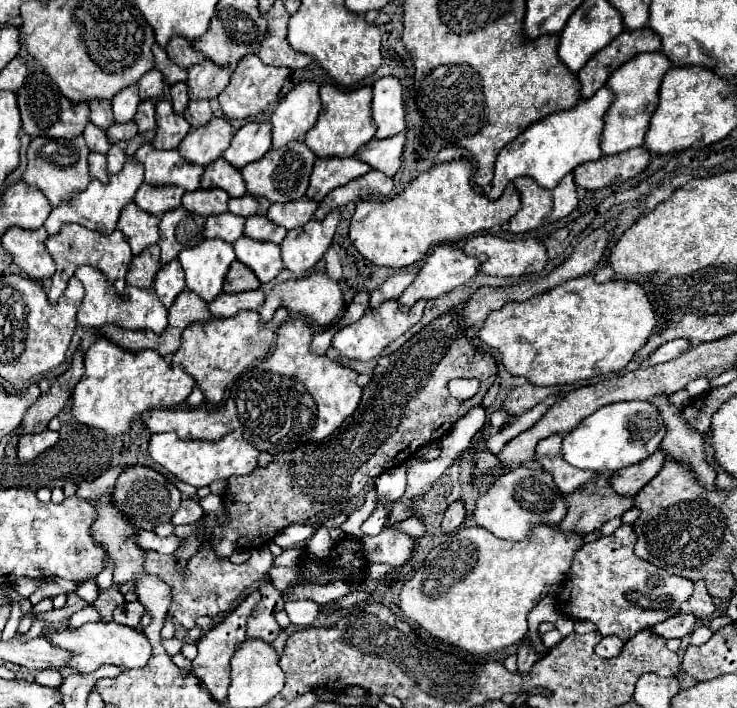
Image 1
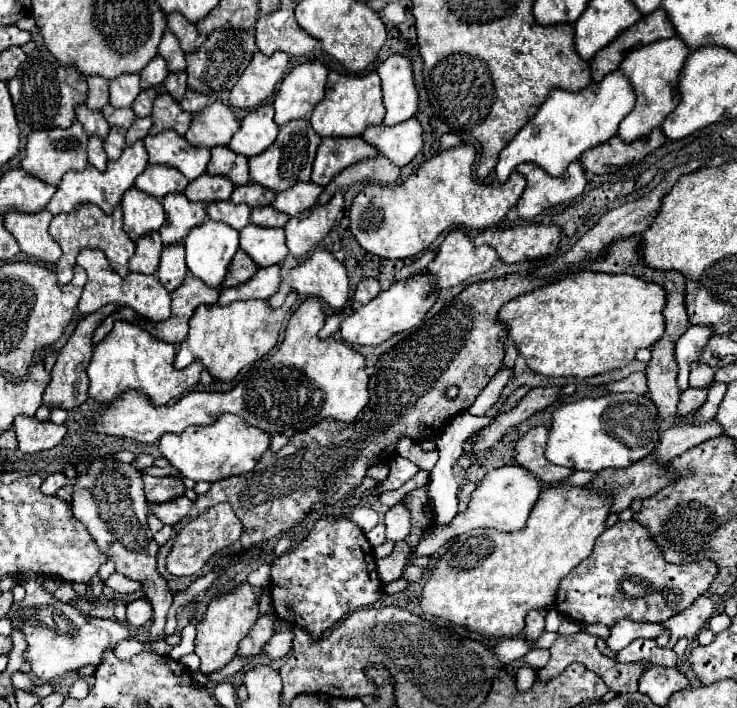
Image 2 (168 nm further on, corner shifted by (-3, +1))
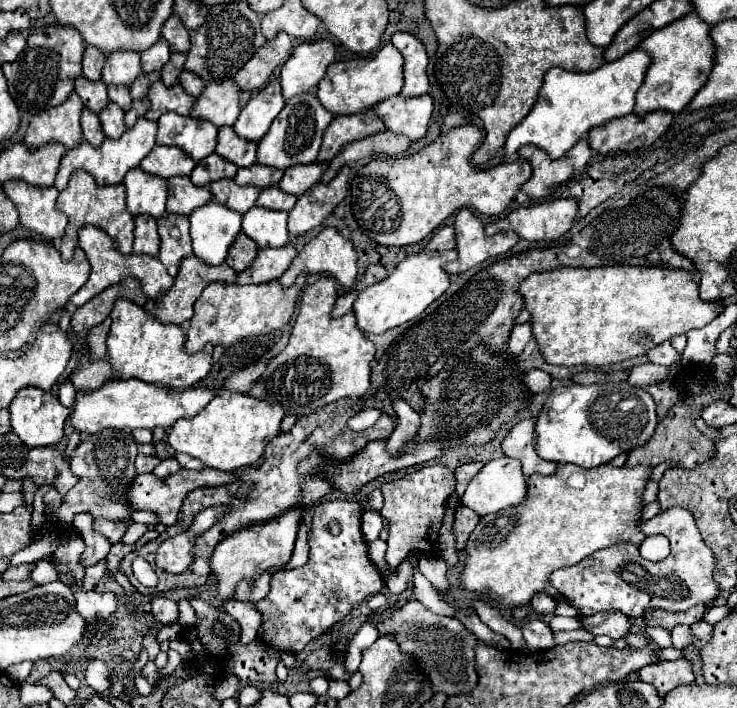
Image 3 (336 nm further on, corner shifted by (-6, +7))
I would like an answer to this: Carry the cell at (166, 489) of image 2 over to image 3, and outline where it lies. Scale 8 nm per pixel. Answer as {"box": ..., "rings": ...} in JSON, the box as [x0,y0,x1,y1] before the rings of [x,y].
{"box":[154,459,180,477],"rings":[[[164,459],[164,461],[160,461],[160,465],[154,469],[154,475],[158,475],[158,477],[168,477],[168,475],[176,473],[178,469],[180,469],[180,465],[178,465],[176,459]]]}

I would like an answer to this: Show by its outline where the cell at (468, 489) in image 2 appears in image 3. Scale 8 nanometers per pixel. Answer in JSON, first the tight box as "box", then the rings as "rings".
{"box":[454,463,484,497],"rings":[[[468,463],[468,465],[462,465],[462,467],[458,467],[458,469],[454,471],[456,481],[458,481],[458,487],[456,487],[458,497],[462,497],[462,495],[464,495],[466,485],[468,485],[468,483],[470,483],[470,479],[472,479],[480,469],[482,469],[482,465],[484,465],[484,463]]]}

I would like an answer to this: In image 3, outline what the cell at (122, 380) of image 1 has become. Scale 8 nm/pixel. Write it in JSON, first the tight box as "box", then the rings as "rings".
{"box":[108,299,212,389],"rings":[[[118,299],[112,313],[112,329],[108,335],[108,359],[114,367],[114,377],[118,379],[142,379],[168,389],[186,389],[200,383],[212,369],[212,345],[206,345],[198,353],[188,353],[184,349],[186,333],[174,323],[162,323],[154,319],[148,311],[132,303],[130,299]]]}

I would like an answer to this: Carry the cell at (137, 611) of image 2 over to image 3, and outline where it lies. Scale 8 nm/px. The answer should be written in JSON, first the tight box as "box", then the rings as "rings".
{"box":[150,597,178,625],"rings":[[[156,597],[150,601],[152,605],[152,615],[156,621],[162,625],[172,625],[178,621],[178,603],[166,597]]]}

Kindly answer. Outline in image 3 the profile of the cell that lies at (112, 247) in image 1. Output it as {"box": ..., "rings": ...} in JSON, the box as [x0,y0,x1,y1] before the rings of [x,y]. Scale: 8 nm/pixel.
{"box":[56,171,134,261],"rings":[[[74,171],[74,175],[70,177],[70,183],[66,187],[66,191],[62,191],[58,195],[58,203],[56,207],[60,211],[66,213],[68,217],[68,225],[66,225],[66,235],[62,237],[62,245],[60,245],[60,253],[64,261],[70,261],[74,255],[74,247],[78,245],[78,229],[92,223],[96,227],[102,227],[112,239],[116,239],[122,233],[122,247],[116,247],[120,253],[130,255],[132,253],[132,231],[134,231],[134,219],[126,209],[126,189],[124,183],[118,185],[106,185],[106,187],[98,187],[98,183],[94,183],[92,175],[86,175],[86,171]]]}

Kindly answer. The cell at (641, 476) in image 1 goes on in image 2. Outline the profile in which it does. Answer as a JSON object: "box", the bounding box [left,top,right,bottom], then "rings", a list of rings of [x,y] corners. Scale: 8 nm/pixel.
{"box":[655,419,721,465],"rings":[[[713,419],[705,425],[691,425],[691,423],[677,423],[675,427],[669,427],[667,431],[663,431],[663,437],[657,445],[657,451],[655,451],[655,461],[659,465],[667,465],[673,457],[685,453],[687,449],[707,441],[707,439],[713,439],[713,437],[719,437],[721,435],[721,425]]]}

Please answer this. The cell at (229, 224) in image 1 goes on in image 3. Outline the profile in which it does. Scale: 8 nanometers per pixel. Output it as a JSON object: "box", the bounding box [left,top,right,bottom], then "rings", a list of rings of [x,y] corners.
{"box":[210,179,260,213],"rings":[[[232,179],[210,183],[210,191],[218,203],[232,207],[238,213],[246,213],[250,207],[254,207],[260,195],[258,187],[238,187]]]}

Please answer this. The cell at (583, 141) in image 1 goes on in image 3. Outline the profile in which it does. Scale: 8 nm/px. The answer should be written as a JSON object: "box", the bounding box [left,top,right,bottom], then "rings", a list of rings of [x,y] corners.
{"box":[504,51,650,159],"rings":[[[630,51],[626,57],[608,61],[590,73],[572,73],[566,69],[550,69],[544,75],[538,99],[530,113],[508,133],[504,143],[506,155],[514,155],[522,145],[534,143],[542,147],[552,159],[562,157],[578,139],[582,139],[592,127],[604,125],[610,119],[624,117],[634,111],[634,95],[644,81],[646,67],[650,67],[650,55],[646,51]]]}

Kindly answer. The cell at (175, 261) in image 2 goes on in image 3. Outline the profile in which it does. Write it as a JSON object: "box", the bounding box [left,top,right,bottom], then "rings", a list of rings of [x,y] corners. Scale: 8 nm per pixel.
{"box":[156,211,192,277],"rings":[[[168,211],[156,219],[160,233],[160,253],[158,259],[164,263],[168,273],[176,277],[180,261],[192,253],[188,217],[186,215],[170,215]]]}

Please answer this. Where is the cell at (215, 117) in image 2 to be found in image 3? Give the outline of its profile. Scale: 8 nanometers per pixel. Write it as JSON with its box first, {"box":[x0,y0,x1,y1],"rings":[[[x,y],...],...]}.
{"box":[190,81,240,127],"rings":[[[236,81],[208,83],[204,93],[196,99],[190,115],[208,119],[216,127],[232,125],[240,115],[238,95],[240,95],[240,87],[236,85]]]}

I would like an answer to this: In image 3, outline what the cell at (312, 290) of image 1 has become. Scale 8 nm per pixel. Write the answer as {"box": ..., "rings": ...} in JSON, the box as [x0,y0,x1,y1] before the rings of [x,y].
{"box":[280,227,358,289],"rings":[[[326,227],[326,229],[322,229],[314,239],[310,239],[310,241],[304,245],[304,249],[294,257],[294,261],[290,263],[290,267],[284,271],[280,283],[282,283],[284,287],[290,287],[290,285],[294,285],[298,273],[308,271],[308,273],[324,273],[324,275],[330,275],[330,277],[334,277],[344,289],[350,289],[350,287],[354,285],[354,281],[356,281],[356,275],[358,275],[356,259],[358,259],[358,255],[356,255],[356,251],[354,251],[352,241],[344,239],[344,237],[338,233],[336,227]]]}

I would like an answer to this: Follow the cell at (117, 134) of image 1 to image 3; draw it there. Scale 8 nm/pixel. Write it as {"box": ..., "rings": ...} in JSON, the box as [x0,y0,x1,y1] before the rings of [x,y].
{"box":[108,87,132,111],"rings":[[[108,87],[108,97],[112,103],[120,105],[124,111],[128,111],[132,105],[132,97],[130,97],[128,87]]]}

